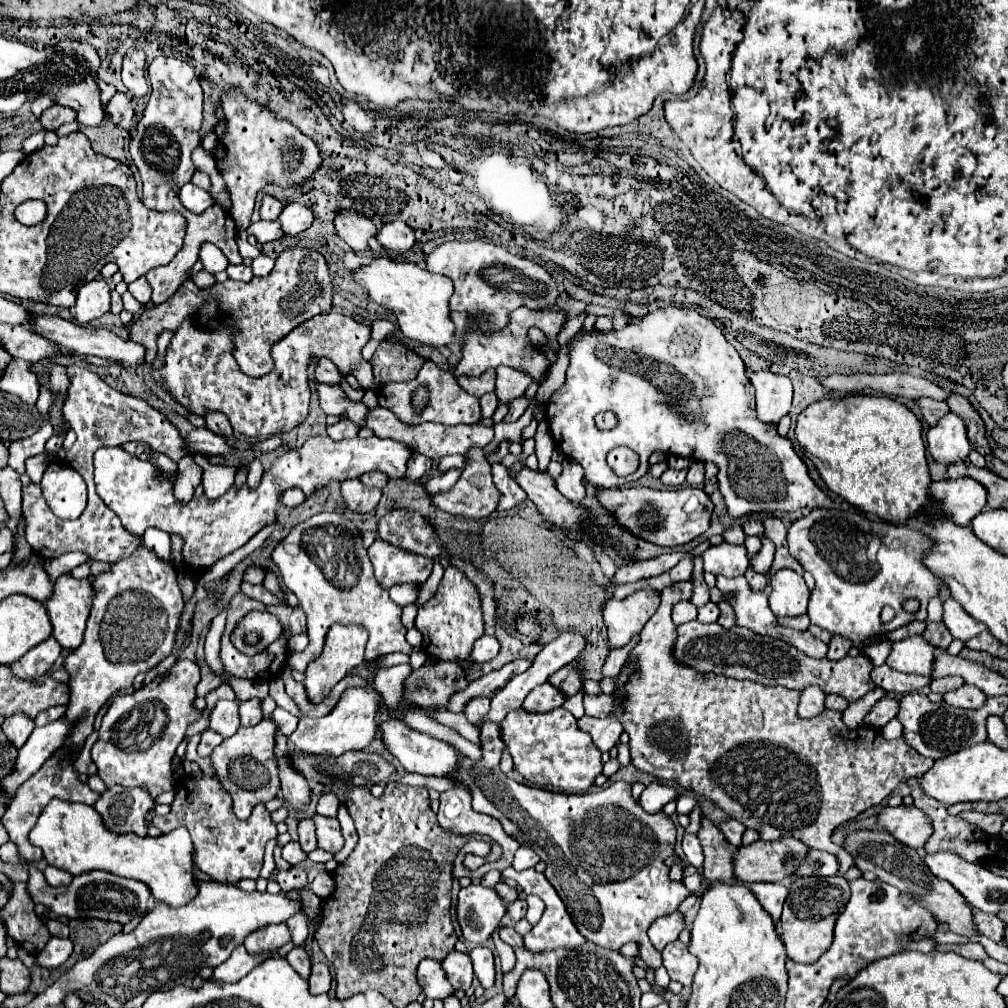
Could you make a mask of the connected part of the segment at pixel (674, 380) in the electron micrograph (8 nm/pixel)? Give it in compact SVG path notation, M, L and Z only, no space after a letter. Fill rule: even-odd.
M662 307L662 309L656 309L652 313L648 313L646 317L642 319L632 319L624 329L620 331L610 331L610 333L596 333L596 331L586 331L582 333L582 337L578 339L578 335L574 337L576 343L568 345L568 357L570 357L570 365L566 369L566 381L560 389L556 389L552 395L550 395L550 401L548 401L548 415L546 415L546 421L550 425L550 431L552 431L552 437L558 445L558 449L562 449L562 453L566 457L572 457L576 463L582 465L584 469L584 479L594 485L594 487L620 487L624 483L630 483L630 481L636 481L640 479L646 469L648 469L648 457L656 451L662 451L666 455L678 455L678 457L686 457L686 459L694 459L694 461L712 461L718 465L720 473L718 473L718 481L720 481L720 493L724 495L724 501L726 501L726 507L728 507L728 513L738 519L742 515L748 515L748 513L754 513L754 511L798 511L798 509L816 509L816 507L840 507L840 509L846 509L846 511L856 511L852 509L852 505L848 503L834 503L808 475L806 471L806 465L802 463L802 459L796 455L790 439L786 437L780 437L778 431L776 431L776 425L770 425L770 423L762 423L758 417L756 417L756 411L754 411L754 389L752 389L752 383L750 379L746 377L746 367L740 359L740 355L736 353L736 349L724 339L722 331L704 315L700 315L696 309L692 307ZM598 411L612 411L616 415L616 419L624 419L624 427L618 423L614 429L610 431L600 431L594 423L594 415ZM618 445L626 445L630 449L634 449L638 455L640 455L640 467L638 471L634 471L632 475L628 477L616 477L614 471L608 467L606 463L606 455L612 447L618 447Z

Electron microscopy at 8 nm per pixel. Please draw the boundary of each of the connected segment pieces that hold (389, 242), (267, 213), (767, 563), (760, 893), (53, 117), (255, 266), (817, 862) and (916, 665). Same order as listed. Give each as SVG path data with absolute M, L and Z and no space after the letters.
M390 221L378 229L376 239L382 247L388 247L396 253L404 253L414 245L414 231L406 221Z
M266 195L262 201L262 207L260 207L260 219L276 221L280 217L280 211L282 211L282 203L278 199Z
M771 540L764 541L764 543L770 544L762 543L762 547L758 554L753 558L750 557L750 565L756 572L761 574L770 572L776 551L775 545Z
M752 883L748 887L754 891L760 905L770 913L774 923L778 923L780 915L782 915L784 899L788 895L788 887L782 883Z
M62 105L48 107L40 117L40 123L48 131L56 131L60 125L72 123L72 121L76 121L76 111L72 111L70 107L62 107Z
M260 255L252 261L252 271L254 271L254 275L260 275L260 277L268 275L272 271L272 267L274 267L274 259L270 259L268 255Z
M810 849L804 863L800 863L794 869L794 877L810 877L810 875L818 875L818 877L832 877L838 873L838 857L828 853L828 851L818 851L818 849Z
M920 635L894 641L892 651L886 659L886 665L890 665L896 671L920 673L928 677L932 673L932 663L934 663L934 647L928 645Z

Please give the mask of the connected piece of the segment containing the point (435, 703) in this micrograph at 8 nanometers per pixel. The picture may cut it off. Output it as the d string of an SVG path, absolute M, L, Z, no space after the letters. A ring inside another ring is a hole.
M436 661L432 665L424 665L418 671L412 671L404 679L404 703L414 705L418 709L446 709L448 701L454 693L468 685L464 671L456 663ZM422 681L424 687L416 687Z

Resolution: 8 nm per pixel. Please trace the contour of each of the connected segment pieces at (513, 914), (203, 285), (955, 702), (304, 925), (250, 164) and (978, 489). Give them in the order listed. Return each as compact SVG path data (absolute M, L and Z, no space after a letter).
M518 899L516 903L508 905L508 913L506 913L512 921L520 921L524 915L526 915L526 901L524 899Z
M200 271L200 273L196 273L194 277L192 277L192 281L196 283L196 287L198 289L202 289L202 291L206 291L206 289L210 289L214 283L216 283L216 279L214 279L214 275L212 273L208 273L208 271Z
M962 685L954 691L944 693L944 701L952 707L962 707L962 709L972 707L972 709L976 709L978 705L982 705L986 701L986 695L974 685Z
M300 909L296 915L292 915L288 921L286 921L288 929L290 929L290 935L292 935L292 941L296 945L304 945L304 941L308 939L308 917L306 917L306 911Z
M224 89L220 101L228 125L214 148L216 168L231 194L230 215L238 232L243 232L251 224L256 193L264 189L264 185L276 183L280 187L296 187L300 181L310 179L312 173L320 169L322 155L310 137L306 137L290 121L274 115L268 107L248 99L240 89Z
M970 477L944 479L930 485L930 491L936 499L936 507L948 515L958 525L968 525L986 505L986 489Z

